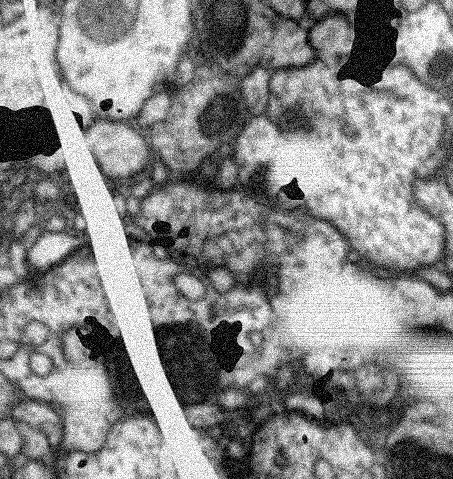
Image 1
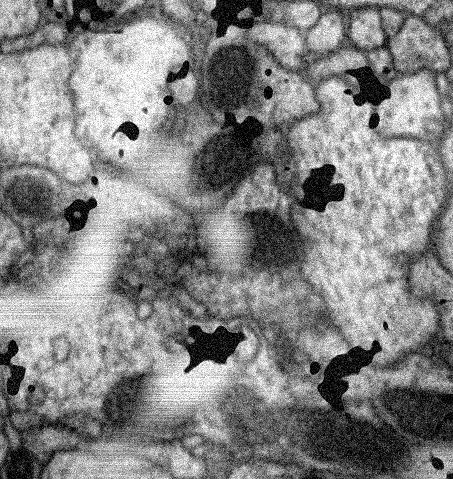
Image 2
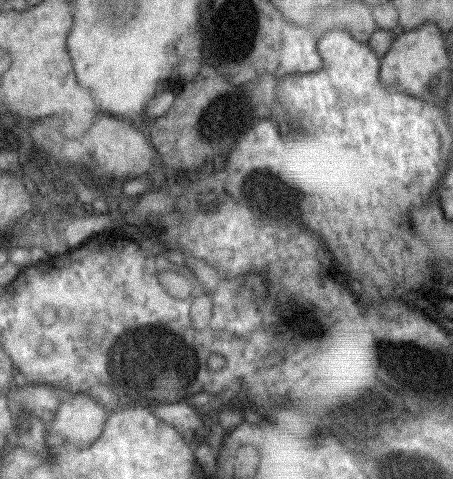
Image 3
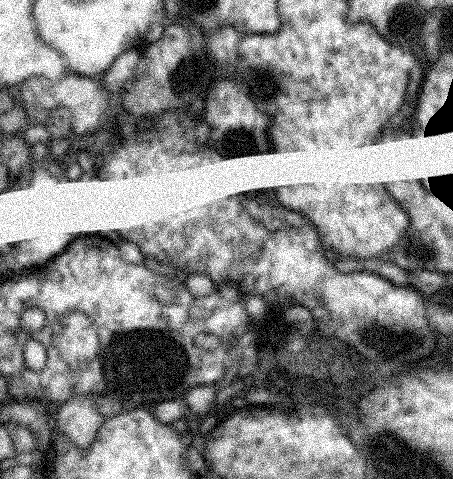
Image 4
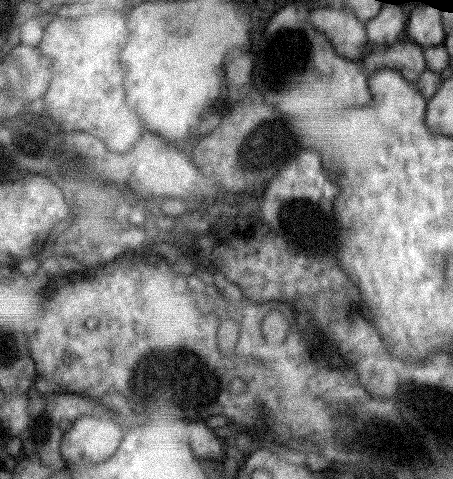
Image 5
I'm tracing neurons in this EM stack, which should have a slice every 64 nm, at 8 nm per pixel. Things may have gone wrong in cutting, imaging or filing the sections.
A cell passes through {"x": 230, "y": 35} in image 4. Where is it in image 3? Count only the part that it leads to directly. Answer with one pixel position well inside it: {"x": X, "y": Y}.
{"x": 265, "y": 95}

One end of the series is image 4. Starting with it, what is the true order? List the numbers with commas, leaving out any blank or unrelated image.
4, 1, 3, 5, 2

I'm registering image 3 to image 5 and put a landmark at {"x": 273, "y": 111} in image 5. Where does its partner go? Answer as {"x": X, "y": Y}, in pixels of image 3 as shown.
{"x": 226, "y": 84}

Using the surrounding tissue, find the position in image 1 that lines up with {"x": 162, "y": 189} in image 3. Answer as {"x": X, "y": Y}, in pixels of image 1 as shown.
{"x": 168, "y": 191}

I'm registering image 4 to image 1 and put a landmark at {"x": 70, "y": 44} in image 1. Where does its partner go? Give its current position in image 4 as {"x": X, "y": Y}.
{"x": 46, "y": 1}

